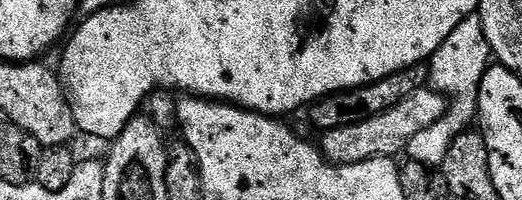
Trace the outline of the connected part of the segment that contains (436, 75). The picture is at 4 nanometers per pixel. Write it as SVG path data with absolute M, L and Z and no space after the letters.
M478 17L466 18L460 24L456 24L456 28L452 28L452 32L443 40L437 52L428 59L429 85L448 100L446 114L436 124L432 124L432 128L424 128L424 132L412 136L405 149L409 161L419 162L431 168L441 167L442 160L456 136L478 117L480 80L491 62L490 45Z

